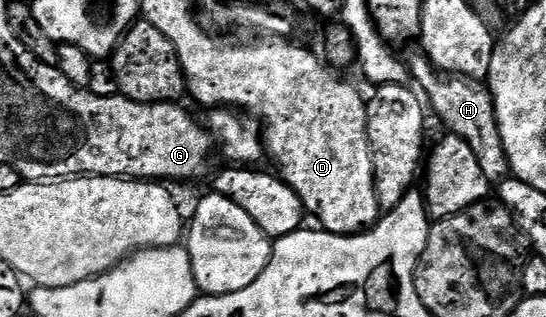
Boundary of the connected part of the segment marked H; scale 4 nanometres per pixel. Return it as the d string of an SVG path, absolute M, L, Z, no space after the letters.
M417 55L408 60L409 75L413 83L424 93L432 112L434 107L435 114L442 119L445 131L449 135L464 138L464 142L472 146L472 152L480 162L480 170L484 170L484 178L488 178L491 182L507 179L512 171L500 136L500 126L496 122L496 106L489 87L485 83L468 80L464 76L447 78L430 63L426 55Z

